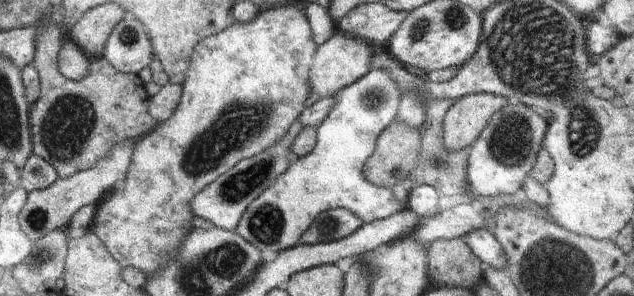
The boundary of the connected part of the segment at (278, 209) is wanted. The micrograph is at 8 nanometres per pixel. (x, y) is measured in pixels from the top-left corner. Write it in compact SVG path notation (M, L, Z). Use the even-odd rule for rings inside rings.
M373 68L370 72L367 72L363 77L360 77L356 82L337 90L333 95L333 105L330 108L328 116L325 116L325 119L322 121L322 124L317 126L317 143L314 147L314 150L303 157L297 157L294 162L288 165L288 168L285 170L284 174L280 175L276 182L273 185L270 185L246 210L243 212L242 218L239 220L238 226L236 227L235 232L238 233L244 240L247 240L250 244L253 244L260 252L263 252L266 255L271 255L274 252L280 252L284 249L290 249L299 242L301 234L313 223L313 220L323 212L332 210L332 209L348 209L352 211L360 220L363 220L364 223L371 223L375 220L385 219L397 212L403 211L407 208L406 199L404 203L401 203L397 200L392 193L391 188L384 188L376 186L374 183L367 181L363 176L363 168L366 164L370 155L374 152L376 141L378 135L387 127L394 122L394 119L397 118L399 104L401 101L401 92L395 83L395 80L391 77L389 72L386 72L382 69Z

